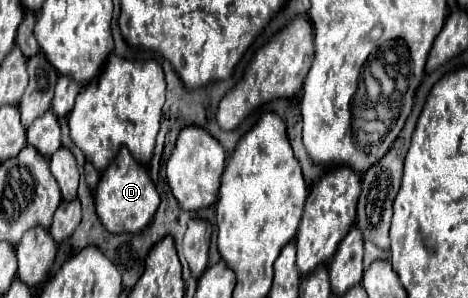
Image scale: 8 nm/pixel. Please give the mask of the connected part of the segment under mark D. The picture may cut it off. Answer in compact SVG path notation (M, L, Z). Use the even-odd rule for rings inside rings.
M125 147L111 161L111 165L103 171L97 191L95 191L95 207L97 207L97 215L103 227L109 233L139 233L151 223L159 207L159 193L147 169L141 163L137 163Z

